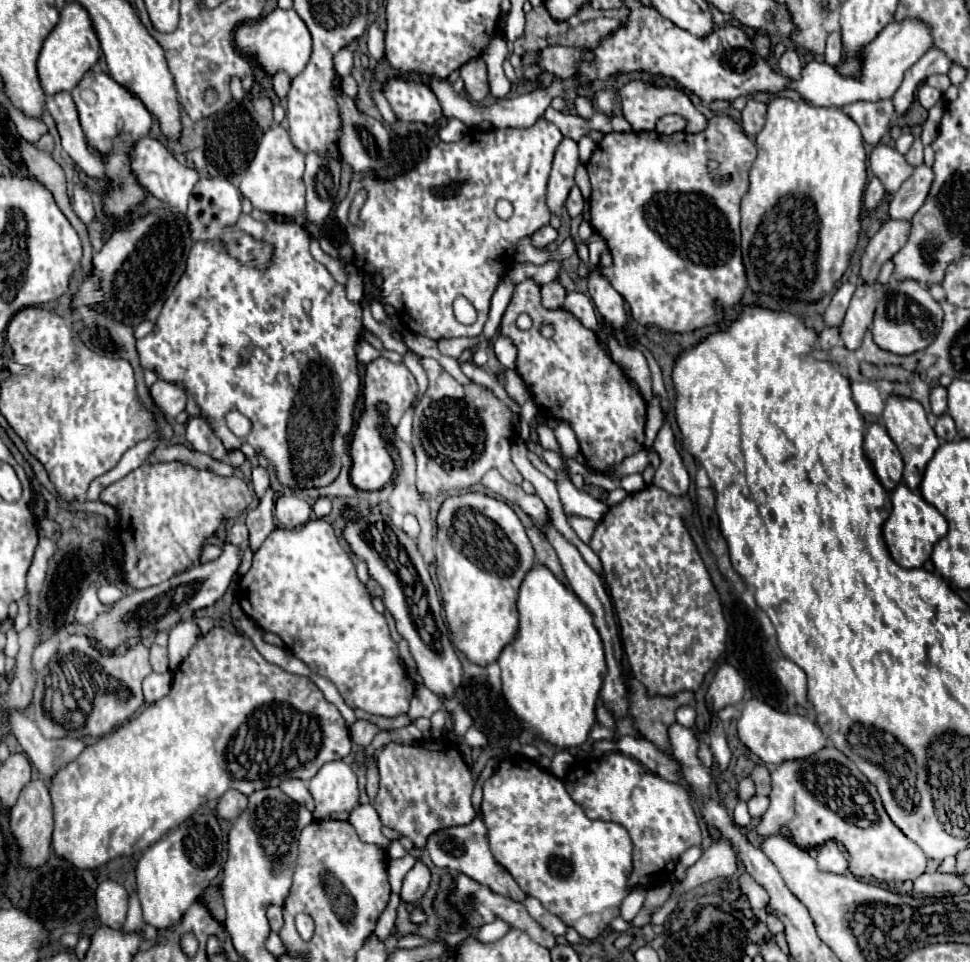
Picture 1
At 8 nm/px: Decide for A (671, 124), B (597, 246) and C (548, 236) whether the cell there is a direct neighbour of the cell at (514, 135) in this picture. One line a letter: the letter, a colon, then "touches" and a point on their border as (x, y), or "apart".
A: apart
B: apart
C: touches (539, 229)

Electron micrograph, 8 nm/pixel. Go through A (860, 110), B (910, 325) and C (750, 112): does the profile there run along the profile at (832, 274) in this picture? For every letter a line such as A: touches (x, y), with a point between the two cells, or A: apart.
A: touches (855, 123)
B: apart
C: touches (763, 122)

